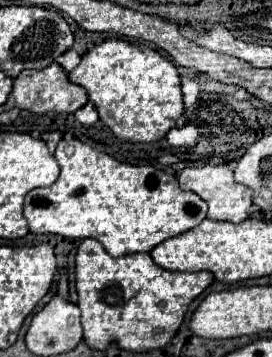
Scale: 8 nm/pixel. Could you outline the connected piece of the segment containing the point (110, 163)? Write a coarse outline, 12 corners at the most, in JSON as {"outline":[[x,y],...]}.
{"outline":[[78,141],[32,189],[32,233],[146,253],[208,205],[152,165]]}

